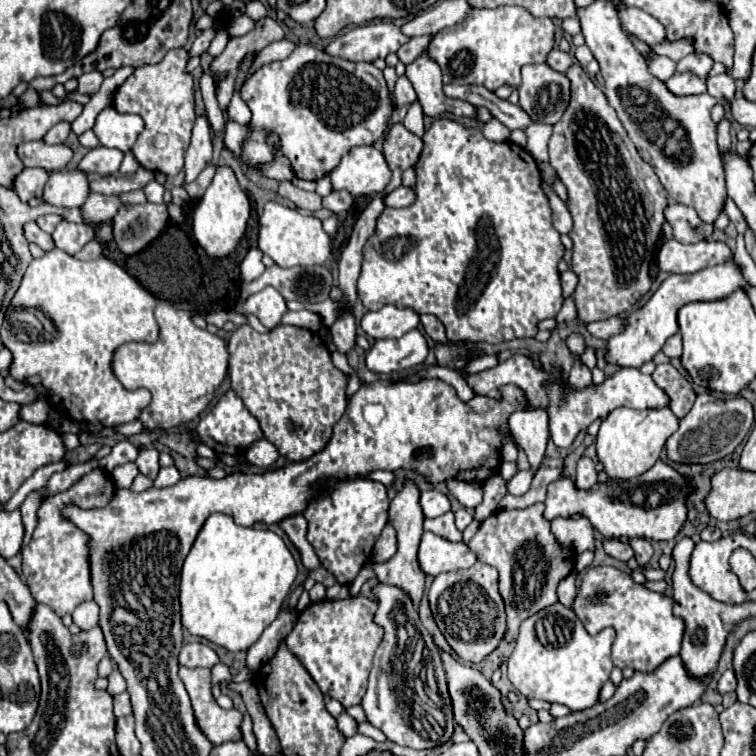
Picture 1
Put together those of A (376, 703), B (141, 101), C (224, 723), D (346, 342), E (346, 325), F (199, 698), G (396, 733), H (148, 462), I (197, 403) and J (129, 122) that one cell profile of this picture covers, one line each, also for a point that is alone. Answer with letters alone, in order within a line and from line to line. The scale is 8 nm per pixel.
A G
B
C F
D E
H
I
J

